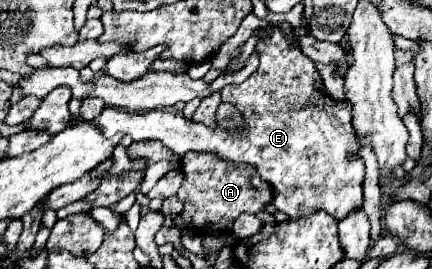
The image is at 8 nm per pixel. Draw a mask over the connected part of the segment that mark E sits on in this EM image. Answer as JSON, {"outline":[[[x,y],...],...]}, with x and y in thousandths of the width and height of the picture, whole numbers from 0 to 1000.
{"outline":[[[644,100],[620,115],[620,138],[597,160],[593,190],[602,197],[597,264],[579,279],[560,316],[532,316],[509,338],[514,375],[537,383],[565,428],[565,487],[523,494],[509,472],[488,480],[465,457],[431,450],[421,420],[375,405],[338,420],[296,420],[287,405],[245,398],[236,428],[222,435],[213,457],[222,457],[222,472],[231,472],[250,509],[259,509],[264,494],[292,494],[306,509],[306,524],[375,524],[380,546],[389,546],[398,569],[417,584],[426,584],[435,561],[477,561],[500,569],[514,591],[542,606],[583,613],[611,673],[634,688],[634,762],[644,770],[644,784],[662,792],[676,814],[722,799],[727,784],[755,784],[773,814],[792,814],[810,784],[838,770],[838,665],[843,665],[838,591],[806,599],[806,584],[824,576],[833,554],[815,472],[810,383],[769,368],[727,323],[727,301],[741,294],[736,264],[727,257],[727,234],[713,212],[704,212],[681,160],[671,167],[671,152]]]}

